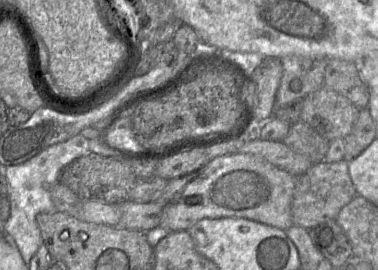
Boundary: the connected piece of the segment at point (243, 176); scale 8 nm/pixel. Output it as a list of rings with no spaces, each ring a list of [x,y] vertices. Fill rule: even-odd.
[[[234,153],[211,159],[188,175],[168,180],[156,201],[162,207],[159,227],[184,231],[201,219],[236,217],[287,230],[292,223],[291,204],[296,176],[249,153]]]

